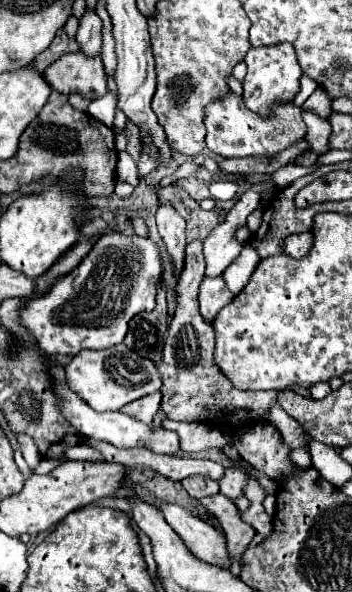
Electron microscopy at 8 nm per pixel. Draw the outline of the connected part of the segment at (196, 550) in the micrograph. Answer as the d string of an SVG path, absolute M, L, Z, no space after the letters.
M166 503L160 507L166 523L178 533L192 555L204 559L204 563L230 569L230 555L226 551L226 537L212 525L190 515L186 509Z

